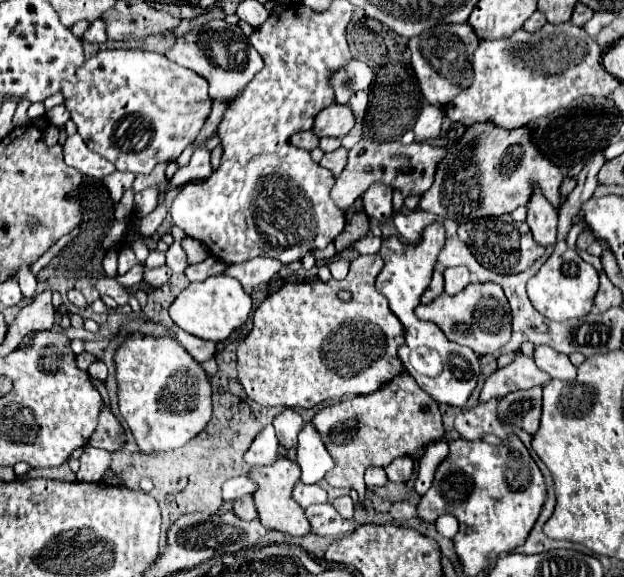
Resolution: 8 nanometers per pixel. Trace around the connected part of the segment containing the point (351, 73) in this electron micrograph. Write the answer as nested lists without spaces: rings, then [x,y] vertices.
[[[351,59],[343,69],[331,75],[331,87],[335,91],[335,103],[345,105],[355,91],[369,89],[373,81],[373,69],[359,59]]]

